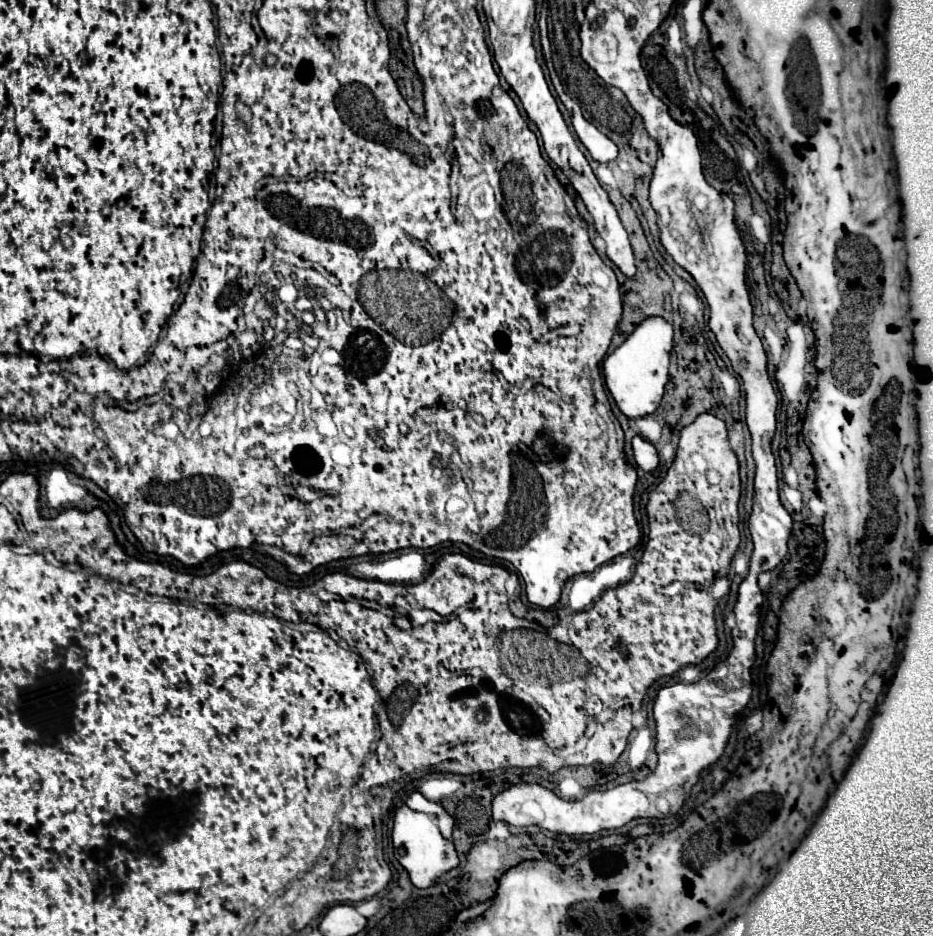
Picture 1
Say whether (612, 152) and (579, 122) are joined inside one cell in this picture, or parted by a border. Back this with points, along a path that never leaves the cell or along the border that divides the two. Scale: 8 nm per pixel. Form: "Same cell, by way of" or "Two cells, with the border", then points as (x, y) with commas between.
Same cell, by way of (592, 140)

